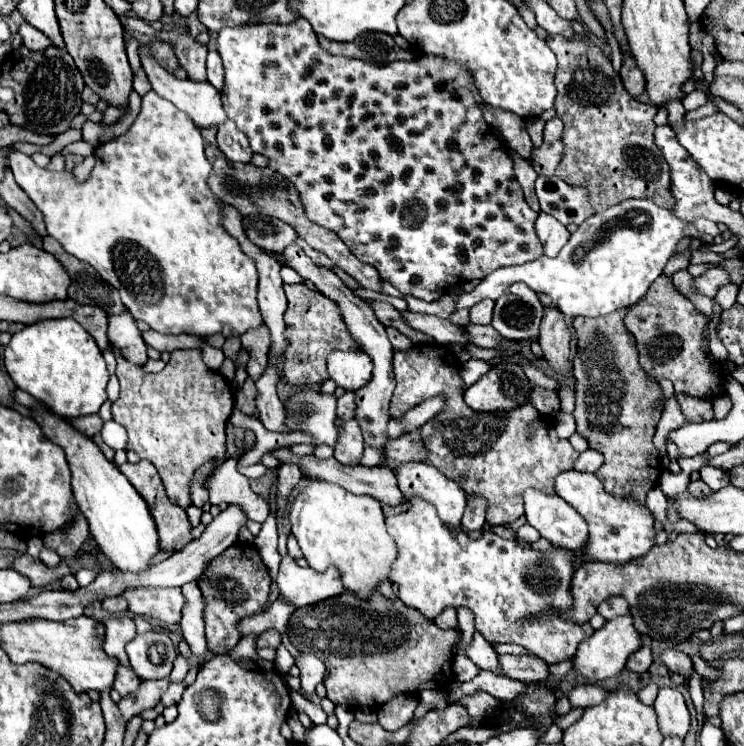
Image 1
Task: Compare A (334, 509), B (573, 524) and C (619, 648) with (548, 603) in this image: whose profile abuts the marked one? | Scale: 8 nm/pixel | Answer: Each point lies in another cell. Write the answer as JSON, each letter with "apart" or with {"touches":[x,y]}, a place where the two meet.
{"A":{"touches":[395,544]},"B":{"touches":[565,547]},"C":{"touches":[580,642]}}

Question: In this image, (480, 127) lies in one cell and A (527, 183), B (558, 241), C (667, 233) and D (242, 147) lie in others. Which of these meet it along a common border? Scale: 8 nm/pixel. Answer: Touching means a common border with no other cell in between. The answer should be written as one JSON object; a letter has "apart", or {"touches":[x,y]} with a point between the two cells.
{"A":{"touches":[521,187]},"B":{"touches":[537,235]},"C":{"touches":[511,265]},"D":{"touches":[242,133]}}

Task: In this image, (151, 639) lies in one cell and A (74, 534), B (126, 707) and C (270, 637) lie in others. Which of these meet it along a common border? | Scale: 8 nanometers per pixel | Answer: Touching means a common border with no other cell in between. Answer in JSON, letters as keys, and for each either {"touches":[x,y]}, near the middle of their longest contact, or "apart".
{"A":"apart","B":{"touches":[156,678]},"C":"apart"}

